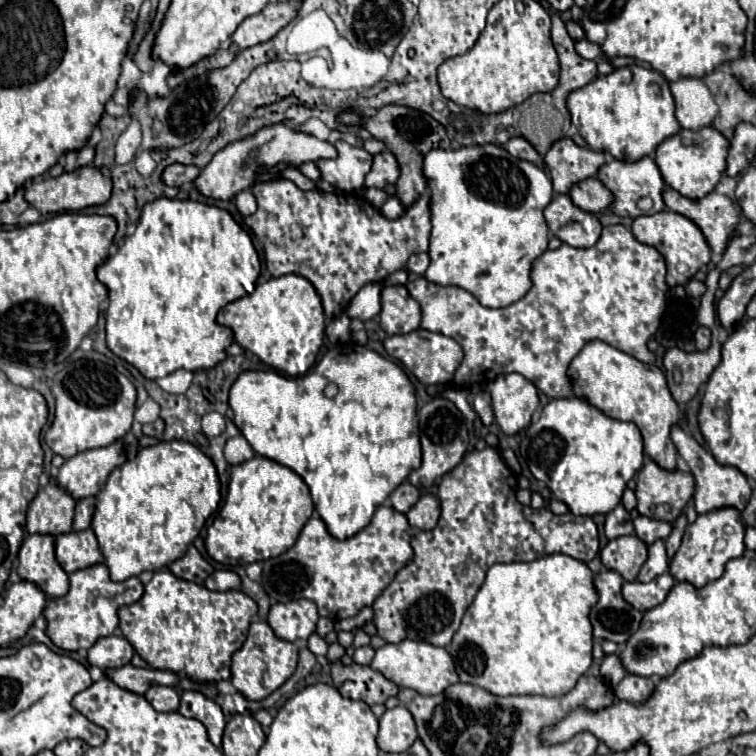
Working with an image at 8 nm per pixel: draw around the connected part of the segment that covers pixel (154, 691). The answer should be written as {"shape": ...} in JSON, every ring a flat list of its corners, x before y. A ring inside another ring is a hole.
{"shape":[[150,686,144,696,158,712,176,712,180,704,180,696,172,686]]}

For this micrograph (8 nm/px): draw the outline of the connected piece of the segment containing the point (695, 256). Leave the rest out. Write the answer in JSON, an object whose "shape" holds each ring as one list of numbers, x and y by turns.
{"shape":[[664,210,664,212,658,212,658,214,652,214,652,216,638,216,634,218,634,224,632,224,632,234,638,242,642,244,648,244,648,246,654,246,666,260,666,266,668,266,668,274,666,274,666,282,670,288,676,288,676,286,686,286,692,276,710,262,712,258,712,250,704,238,704,234,700,232,700,228,686,216,678,214,678,212,672,212,672,210]]}

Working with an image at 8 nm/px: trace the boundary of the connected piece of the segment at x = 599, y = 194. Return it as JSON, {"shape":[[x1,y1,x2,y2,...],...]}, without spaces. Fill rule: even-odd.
{"shape":[[586,178,574,184,570,190,570,198,578,208,590,214,600,214,610,208,610,190,606,190,606,186,598,182,598,178]]}

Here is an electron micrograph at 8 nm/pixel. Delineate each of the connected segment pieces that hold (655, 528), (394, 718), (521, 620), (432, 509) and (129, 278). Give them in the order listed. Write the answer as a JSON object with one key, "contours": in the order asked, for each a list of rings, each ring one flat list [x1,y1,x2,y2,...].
{"contours":[[[638,516,634,520,634,530,636,530,636,536,642,538,642,542,646,542,650,546,656,540,666,540,670,536,672,524,652,520,652,518,646,518,646,516]],[[404,706,386,710,380,716,378,748,384,752,406,752,418,738,412,714]],[[552,554,534,562,490,566,484,584,462,618,460,630,454,634,450,646,446,646,454,658,460,682,480,686,496,696,562,696,570,692,592,664,592,624,588,614,596,602,594,574,584,562,570,556]],[[432,494,422,496,406,514,408,522,420,530,432,530,440,518,440,500]],[[158,198,154,202,148,202,142,208,142,216,140,222,134,230,132,236,126,238,126,242,118,248,118,252,114,256,110,256,104,264,98,266,98,280,108,288,108,310,106,310,106,340,108,340,108,348,122,360,126,360,128,364,132,364,142,376,156,380,162,378,166,374,172,374,180,368,196,372,196,370,208,370,210,366,216,366,218,362,222,362,222,358,226,358,226,348,234,342,234,334,230,328,226,326,218,326,216,322,216,314,222,306,226,306,228,302,234,302,246,294,250,294,254,290,256,278,260,274,260,258,258,252,254,250,252,238,250,234,230,216,230,212,210,206,210,204,202,204,202,202,192,202,192,200,178,200,178,198]]]}

